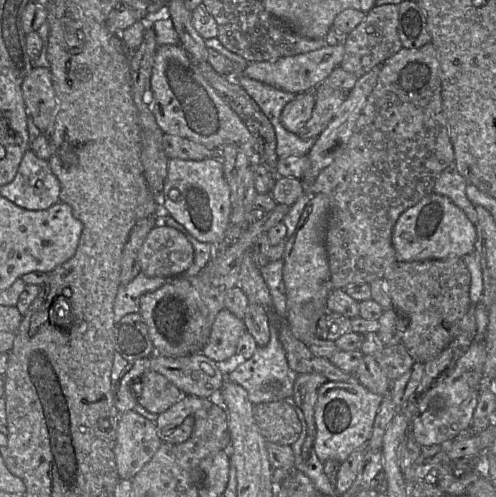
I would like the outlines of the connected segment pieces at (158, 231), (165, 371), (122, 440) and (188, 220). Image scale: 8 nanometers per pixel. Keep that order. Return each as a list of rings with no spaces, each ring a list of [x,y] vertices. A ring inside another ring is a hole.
[[[170,226],[154,227],[139,253],[140,269],[147,277],[169,279],[183,275],[194,263],[194,249],[186,235]]]
[[[154,353],[150,357],[150,370],[166,377],[183,394],[200,398],[220,394],[226,381],[226,373],[221,365],[201,353],[178,358]]]
[[[133,410],[121,414],[113,449],[120,479],[133,479],[162,443],[155,422]]]
[[[172,158],[168,162],[168,174],[164,188],[160,194],[160,207],[166,209],[169,215],[181,223],[197,240],[206,243],[221,243],[230,222],[232,211],[231,190],[224,176],[224,166],[221,159],[207,158],[204,160],[183,160]]]

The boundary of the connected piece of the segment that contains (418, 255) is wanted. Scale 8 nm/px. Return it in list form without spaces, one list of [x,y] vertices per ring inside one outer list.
[[[435,192],[405,211],[398,218],[392,231],[392,244],[397,261],[401,262],[463,258],[474,251],[476,238],[475,226],[465,213],[449,198]]]

